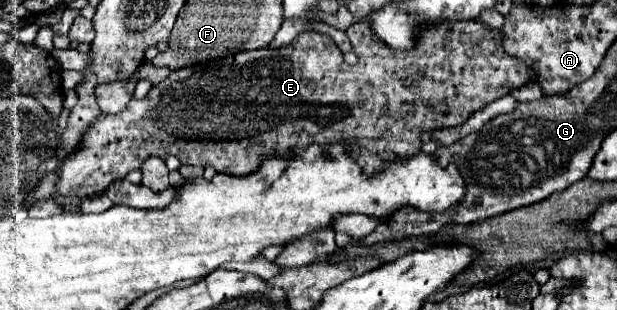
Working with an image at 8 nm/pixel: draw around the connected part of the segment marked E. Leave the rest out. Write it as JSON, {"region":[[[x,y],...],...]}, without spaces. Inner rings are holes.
{"region":[[[369,19],[357,21],[355,25],[349,27],[349,41],[353,45],[355,55],[359,57],[357,65],[347,65],[343,61],[343,55],[339,51],[339,47],[333,43],[333,39],[329,35],[317,33],[317,31],[303,31],[299,33],[287,47],[279,47],[279,49],[255,49],[255,51],[241,51],[217,61],[207,61],[201,65],[193,65],[193,67],[185,67],[185,69],[177,69],[173,71],[165,81],[161,81],[159,85],[155,85],[149,95],[139,101],[139,99],[131,99],[131,103],[127,105],[125,111],[117,113],[117,115],[105,115],[101,119],[97,119],[97,123],[87,131],[81,149],[77,149],[73,155],[69,155],[63,165],[59,167],[59,171],[47,173],[43,177],[43,181],[39,183],[39,187],[35,189],[33,197],[29,197],[29,203],[37,203],[43,199],[53,199],[55,195],[77,195],[77,197],[91,197],[97,193],[103,193],[109,183],[123,179],[129,171],[139,169],[141,163],[145,163],[147,157],[161,157],[167,159],[169,155],[175,155],[181,163],[185,165],[197,165],[197,159],[201,165],[211,165],[217,173],[225,173],[225,175],[235,175],[235,177],[245,177],[251,175],[259,169],[261,161],[269,155],[277,155],[277,157],[293,157],[293,151],[297,145],[311,145],[311,143],[335,143],[335,141],[357,141],[357,145],[353,149],[349,149],[349,155],[355,157],[355,161],[361,165],[365,175],[375,175],[379,173],[385,163],[389,161],[399,161],[399,159],[407,159],[419,153],[421,149],[421,139],[419,135],[423,131],[435,131],[441,127],[449,127],[449,125],[461,125],[465,123],[465,119],[469,119],[471,113],[483,109],[485,105],[493,103],[495,99],[503,97],[509,93],[509,89],[513,87],[521,87],[525,83],[529,83],[533,71],[529,71],[525,65],[519,63],[519,59],[513,59],[509,55],[503,53],[503,45],[501,45],[501,33],[499,31],[489,31],[485,29],[481,23],[469,21],[469,23],[441,23],[441,27],[425,27],[427,31],[421,33],[421,39],[417,39],[417,51],[389,51],[389,47],[385,47],[385,43],[377,43],[377,39],[373,39],[373,29],[369,27]]]}

